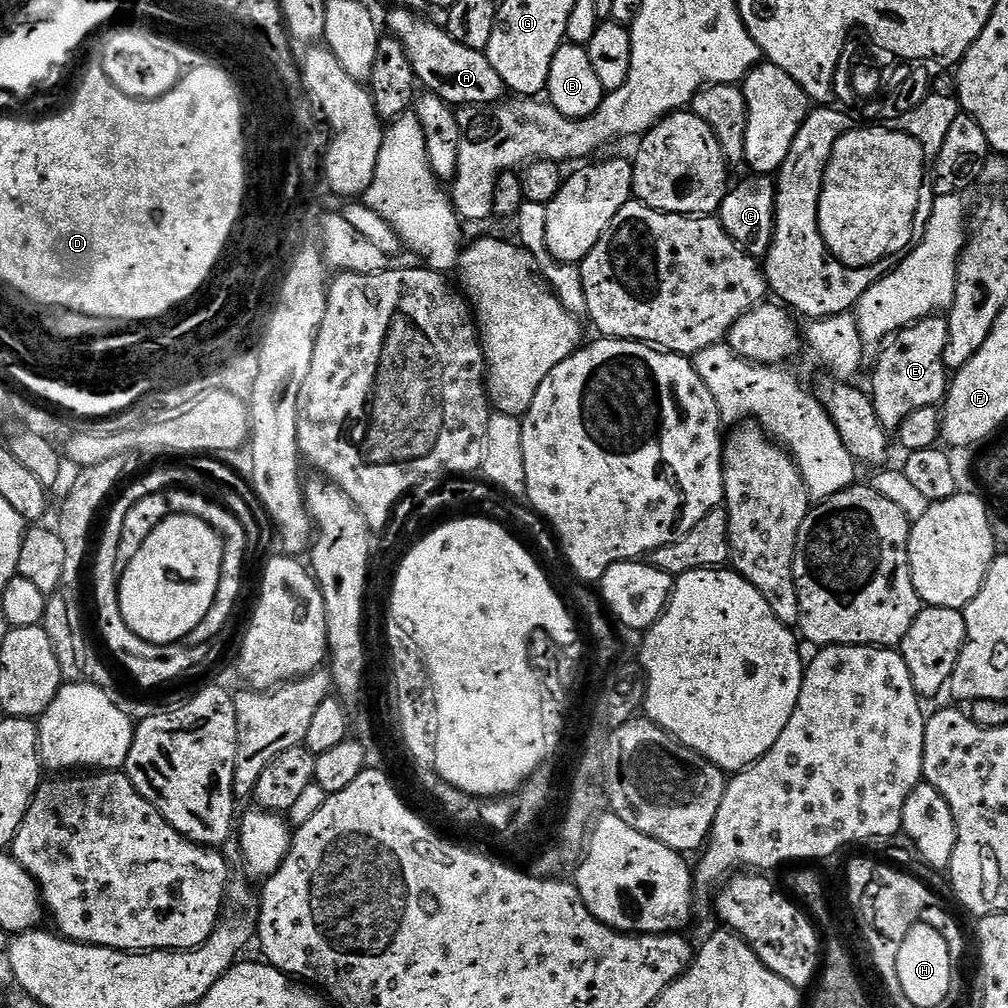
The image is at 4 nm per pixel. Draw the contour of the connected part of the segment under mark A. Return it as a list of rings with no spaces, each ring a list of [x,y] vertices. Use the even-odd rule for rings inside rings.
[[[389,7],[388,11],[388,28],[387,31],[391,35],[400,40],[402,46],[405,47],[406,54],[412,63],[413,74],[415,79],[427,91],[438,94],[438,98],[442,98],[446,103],[453,106],[461,106],[460,104],[480,104],[476,106],[491,106],[501,103],[505,99],[506,89],[502,78],[498,78],[498,70],[494,70],[494,66],[490,66],[487,55],[478,50],[470,50],[470,46],[462,46],[462,42],[454,42],[454,38],[450,38],[447,27],[431,24],[428,20],[420,17],[419,11],[410,8],[393,8]]]

